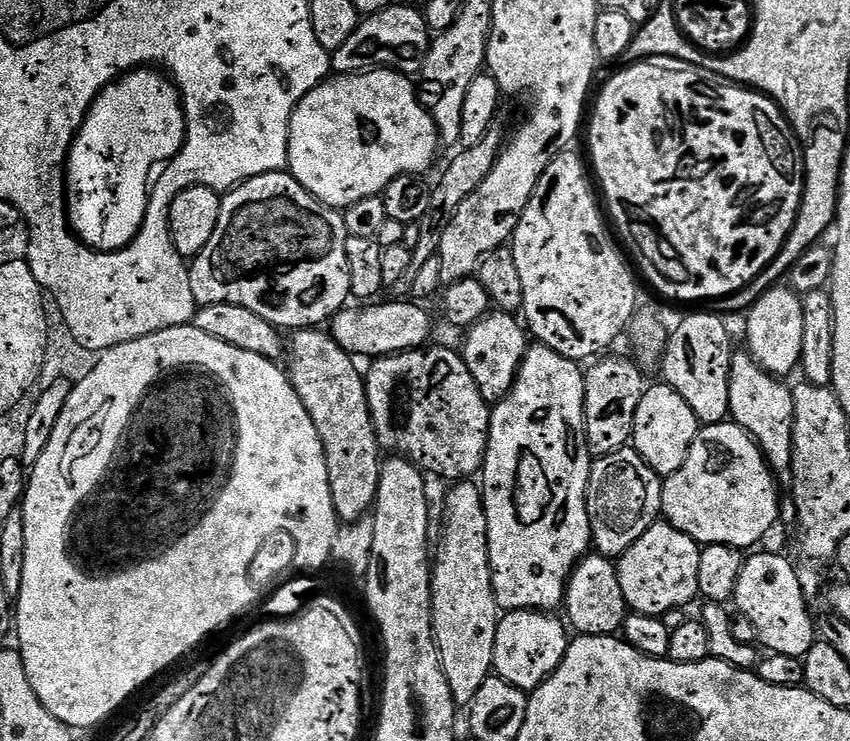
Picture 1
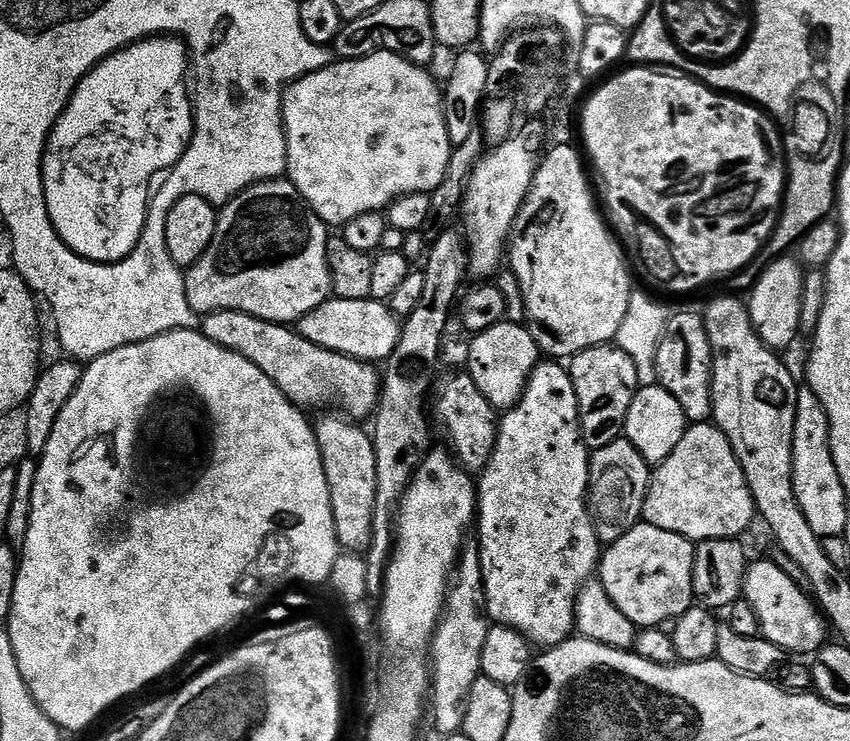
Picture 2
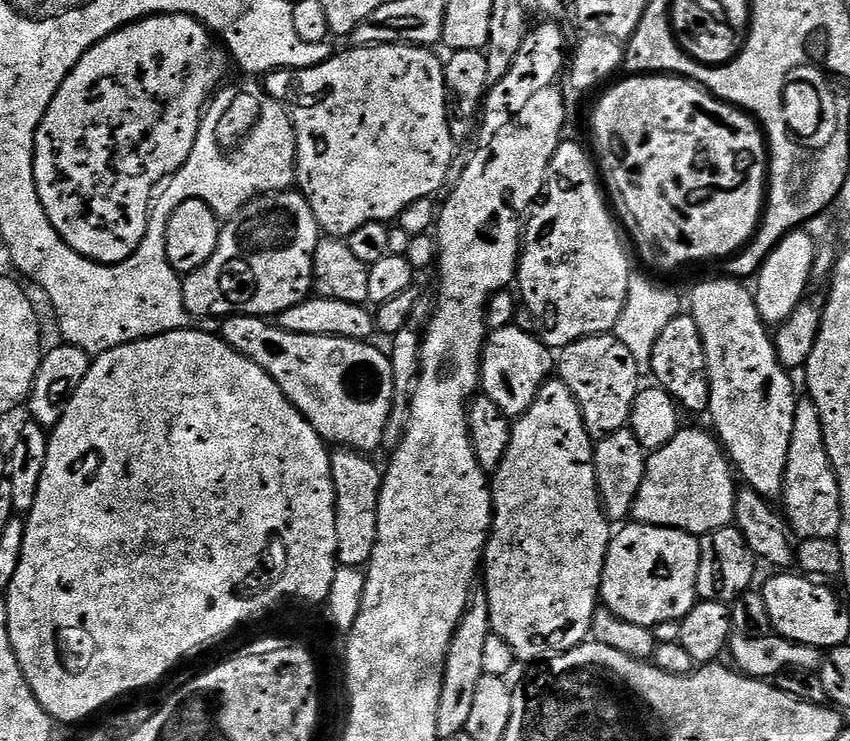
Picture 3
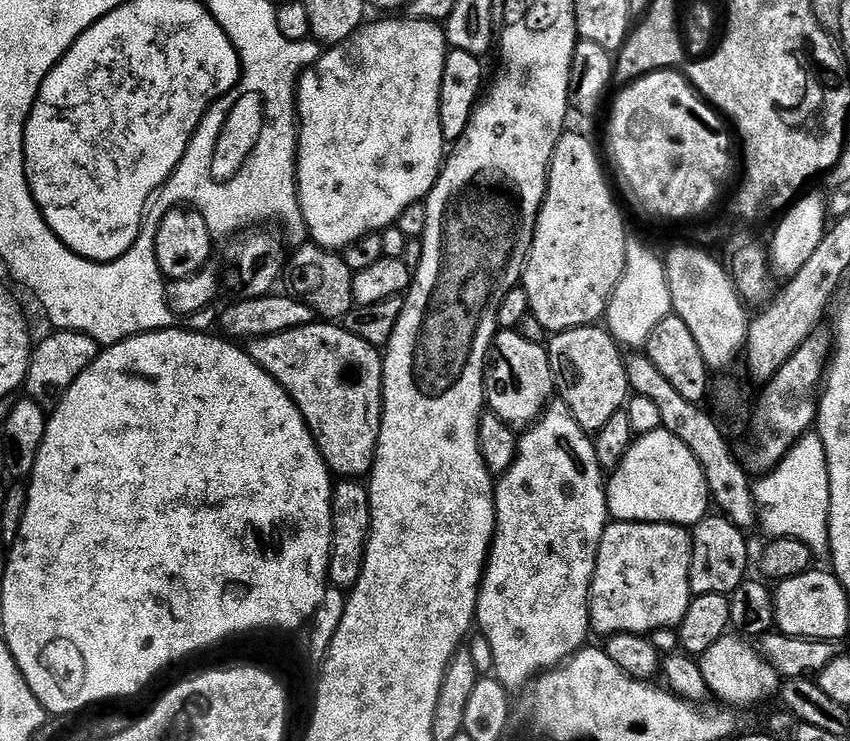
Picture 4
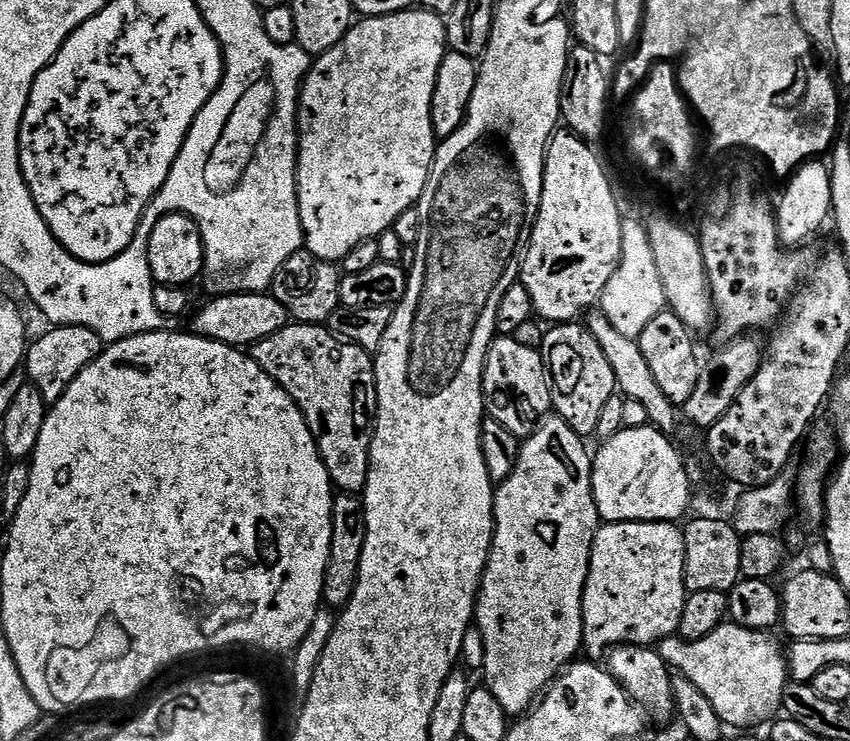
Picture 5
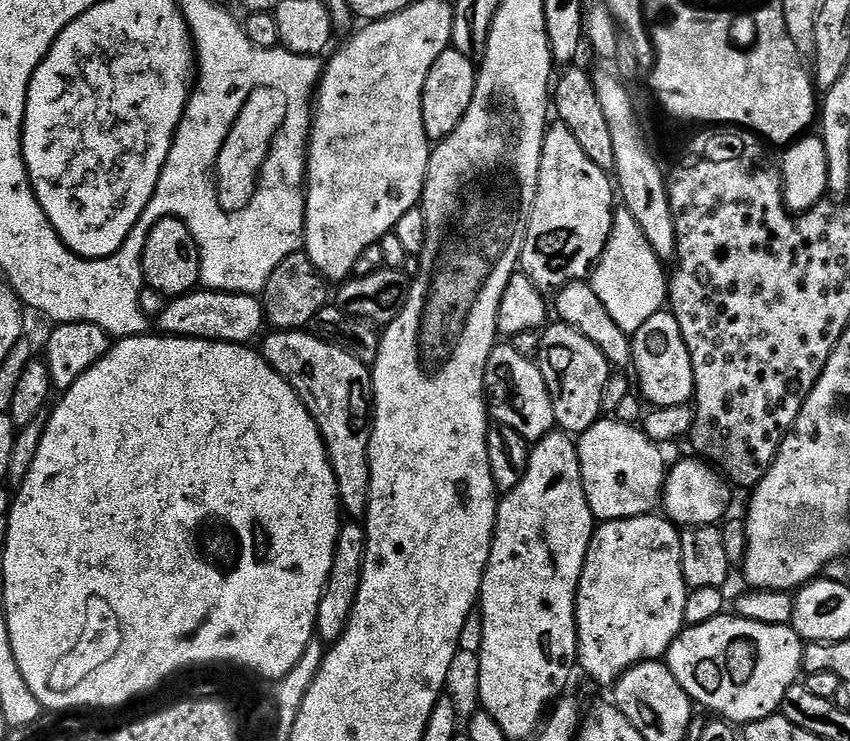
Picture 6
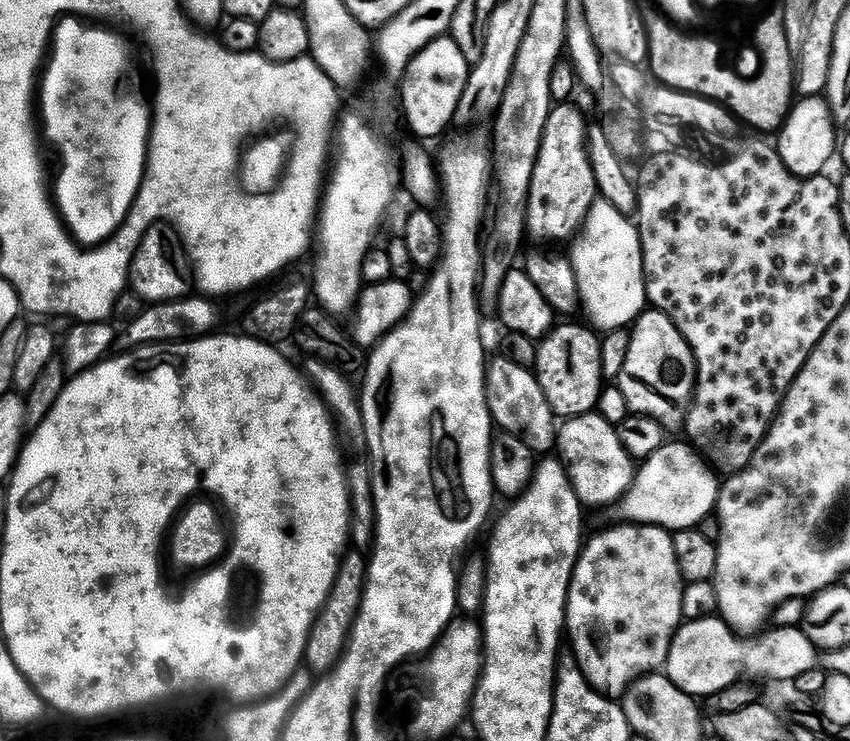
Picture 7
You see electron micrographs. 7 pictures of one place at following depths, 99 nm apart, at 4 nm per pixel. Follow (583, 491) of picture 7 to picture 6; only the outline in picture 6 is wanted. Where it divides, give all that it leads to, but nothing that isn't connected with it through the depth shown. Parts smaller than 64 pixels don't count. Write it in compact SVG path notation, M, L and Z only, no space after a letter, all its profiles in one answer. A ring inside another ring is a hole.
M601 418L596 421L594 426L590 426L590 430L579 433L576 440L576 453L578 454L578 462L580 463L580 469L582 470L582 486L584 487L584 493L586 494L586 502L590 502L590 510L593 517L597 521L607 522L609 520L629 520L635 516L647 516L653 511L652 508L661 503L662 493L664 490L664 478L666 475L666 463L664 464L664 456L662 453L661 445L652 441L647 434L641 430L635 424L623 424L621 420L615 418Z

